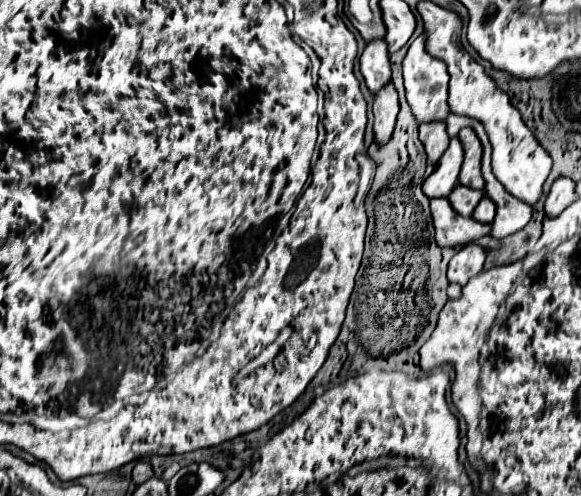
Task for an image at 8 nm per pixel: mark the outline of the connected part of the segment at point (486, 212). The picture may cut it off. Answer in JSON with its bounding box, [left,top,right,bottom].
[472,197,496,223]

